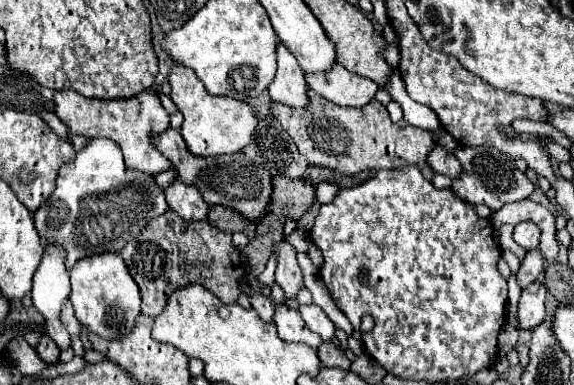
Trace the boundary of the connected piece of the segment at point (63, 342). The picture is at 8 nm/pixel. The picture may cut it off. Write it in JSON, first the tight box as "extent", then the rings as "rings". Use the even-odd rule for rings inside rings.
{"extent":[45,315,71,349],"rings":[[[55,315],[45,319],[45,331],[51,335],[51,339],[53,339],[61,349],[67,349],[67,347],[71,345],[71,337],[69,337],[67,329],[61,325],[61,321],[59,321]]]}

